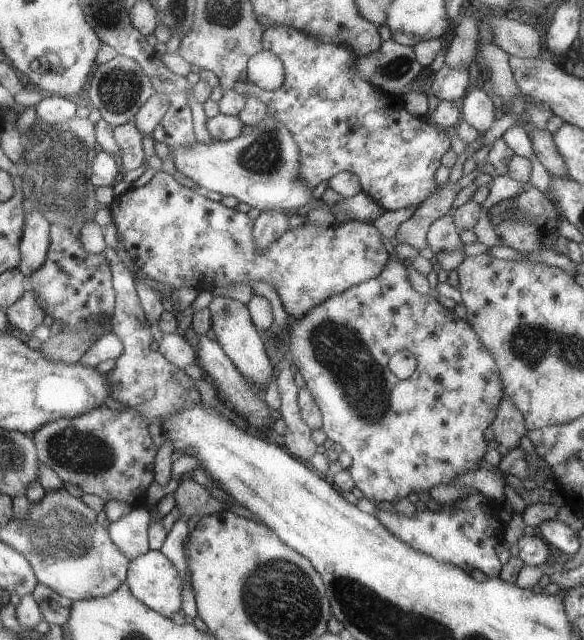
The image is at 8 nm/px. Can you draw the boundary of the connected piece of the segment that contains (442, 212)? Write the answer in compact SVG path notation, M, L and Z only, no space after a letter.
M454 184L440 186L442 190L428 195L415 209L412 216L401 221L396 228L395 238L398 244L408 244L412 248L426 248L427 230L430 224L440 217L448 215L450 204L456 196Z

